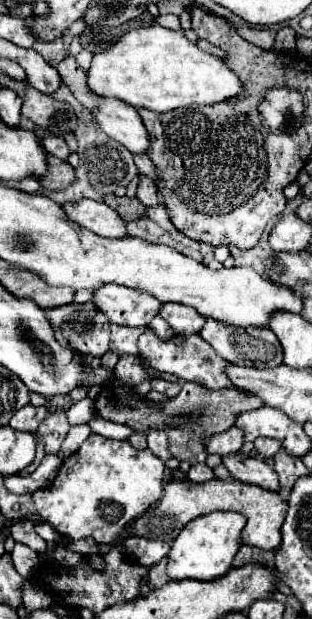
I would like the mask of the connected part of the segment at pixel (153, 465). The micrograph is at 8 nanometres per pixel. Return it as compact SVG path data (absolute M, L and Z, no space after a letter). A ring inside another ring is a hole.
M89 435L87 445L81 445L73 455L69 455L63 461L53 483L33 493L33 503L41 519L51 523L55 531L59 531L59 535L73 541L91 537L99 545L115 545L125 535L125 529L137 517L141 517L155 501L159 501L163 493L163 483L161 483L163 469L165 469L165 463L159 457L155 457L149 449L139 451L131 447L127 441L115 441L101 435Z

